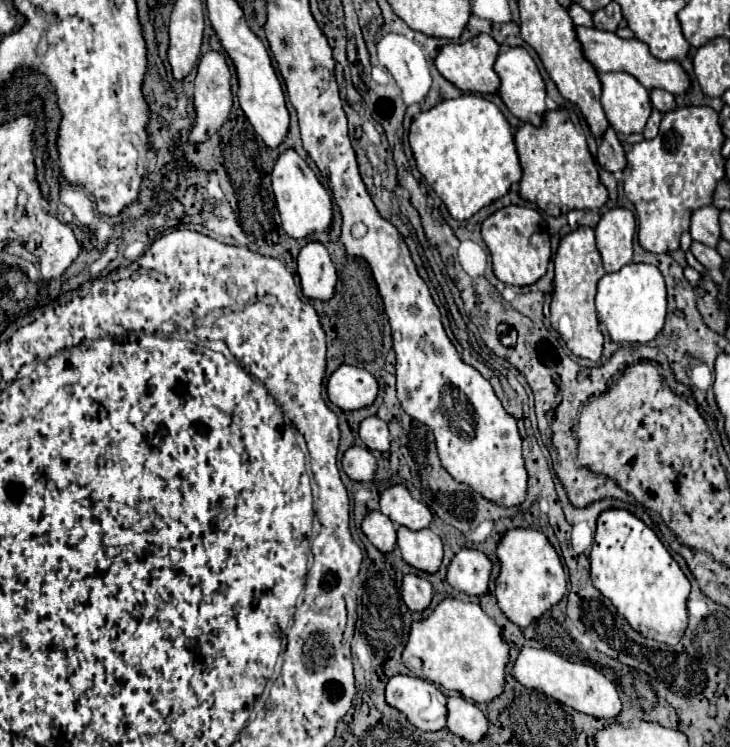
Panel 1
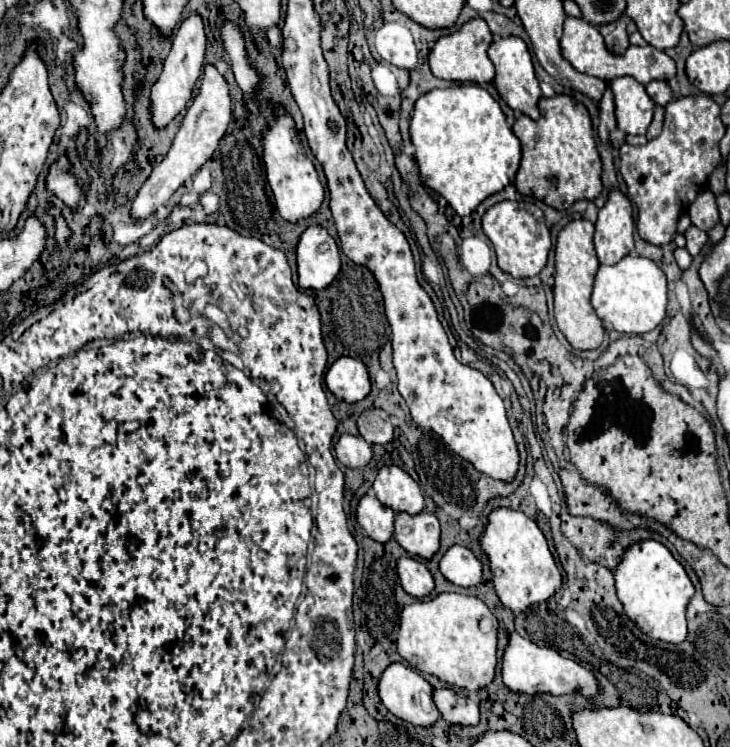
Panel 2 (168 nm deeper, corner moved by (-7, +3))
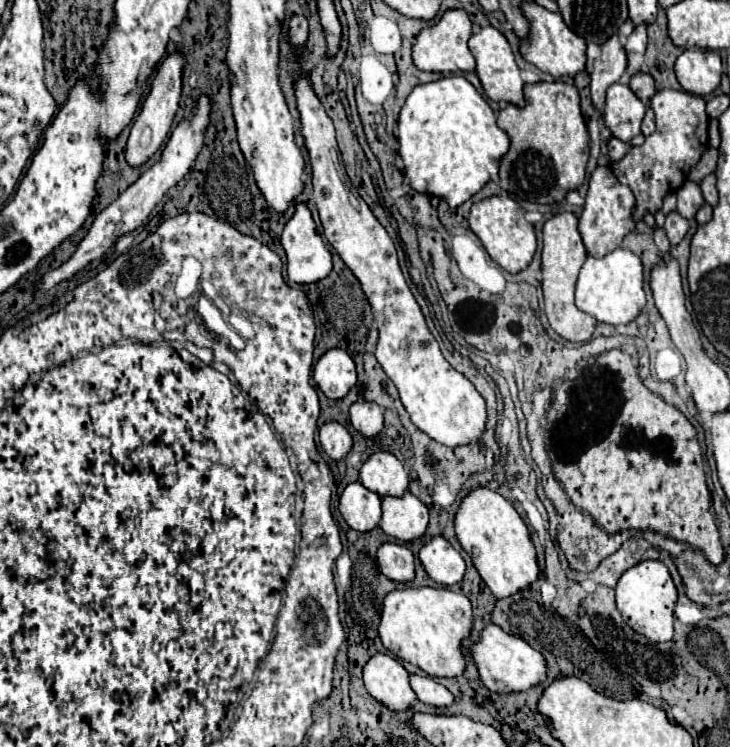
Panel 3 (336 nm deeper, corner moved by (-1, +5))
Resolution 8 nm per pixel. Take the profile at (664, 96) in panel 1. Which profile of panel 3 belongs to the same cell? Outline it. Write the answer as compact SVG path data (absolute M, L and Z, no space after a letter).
M637 72L637 74L633 74L631 80L629 80L629 88L635 92L635 96L637 96L641 102L649 104L651 96L655 94L655 80L651 78L651 74Z

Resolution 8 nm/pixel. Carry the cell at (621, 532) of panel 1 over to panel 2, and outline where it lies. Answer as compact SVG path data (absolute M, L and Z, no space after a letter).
M641 540L623 550L623 558L613 570L617 596L625 608L625 614L643 630L647 636L679 644L687 638L685 610L695 588L685 568L675 560L667 546L657 540Z

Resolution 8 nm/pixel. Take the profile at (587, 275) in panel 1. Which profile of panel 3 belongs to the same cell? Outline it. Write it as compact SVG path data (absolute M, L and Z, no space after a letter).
M561 212L553 218L549 218L543 224L543 252L541 252L541 288L545 298L545 314L551 324L551 328L569 342L587 342L591 340L593 328L597 320L585 312L581 312L575 306L575 282L579 276L579 270L587 258L587 250L581 242L579 230L577 230L577 216L571 212Z

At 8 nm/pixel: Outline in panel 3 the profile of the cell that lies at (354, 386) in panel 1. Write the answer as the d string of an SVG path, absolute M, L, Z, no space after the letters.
M327 350L313 366L313 380L327 398L339 400L357 382L355 362L345 350Z

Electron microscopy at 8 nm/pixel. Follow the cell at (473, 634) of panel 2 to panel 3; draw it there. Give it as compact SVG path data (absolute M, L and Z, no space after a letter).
M401 588L393 590L383 600L379 638L387 652L397 660L419 666L429 676L459 676L465 670L461 642L469 636L473 626L471 602L463 594L447 588Z

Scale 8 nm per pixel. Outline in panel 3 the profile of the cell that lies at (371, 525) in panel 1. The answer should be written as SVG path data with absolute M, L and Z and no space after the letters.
M351 482L339 498L339 512L353 530L369 532L381 520L381 500L361 482Z

